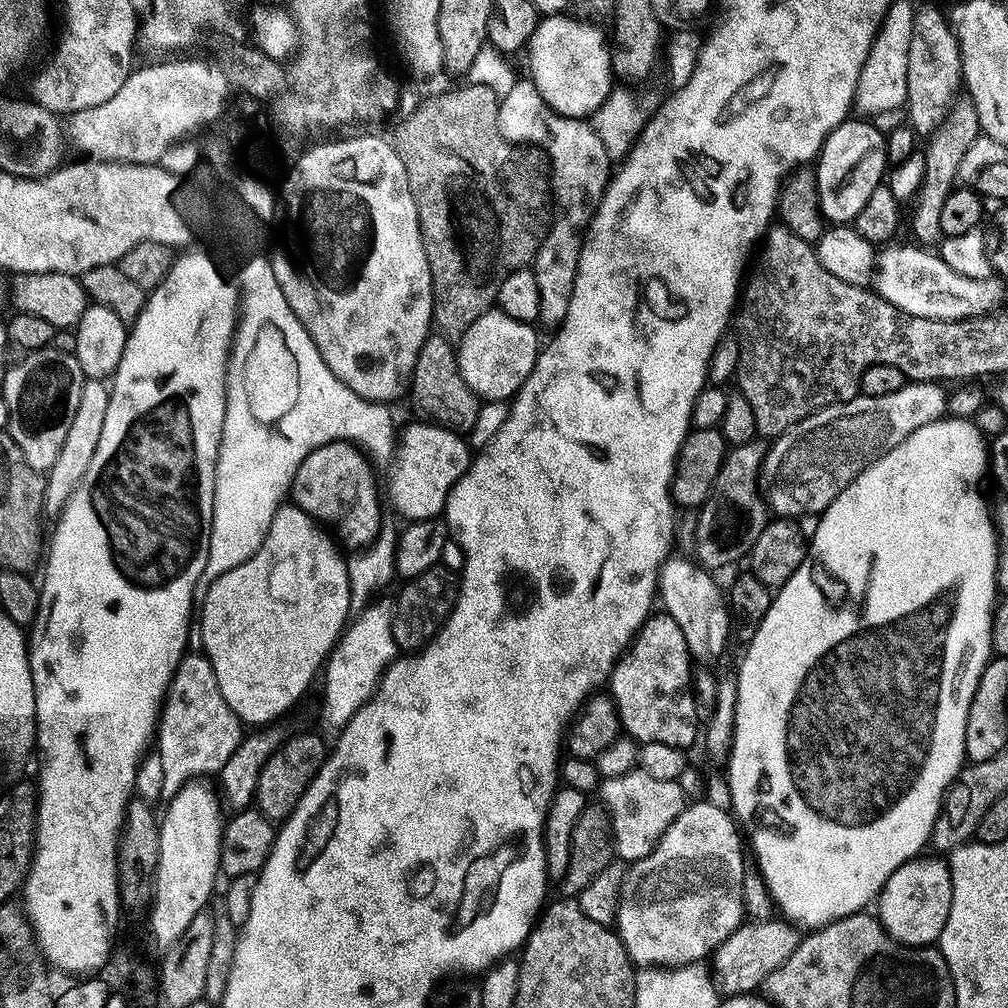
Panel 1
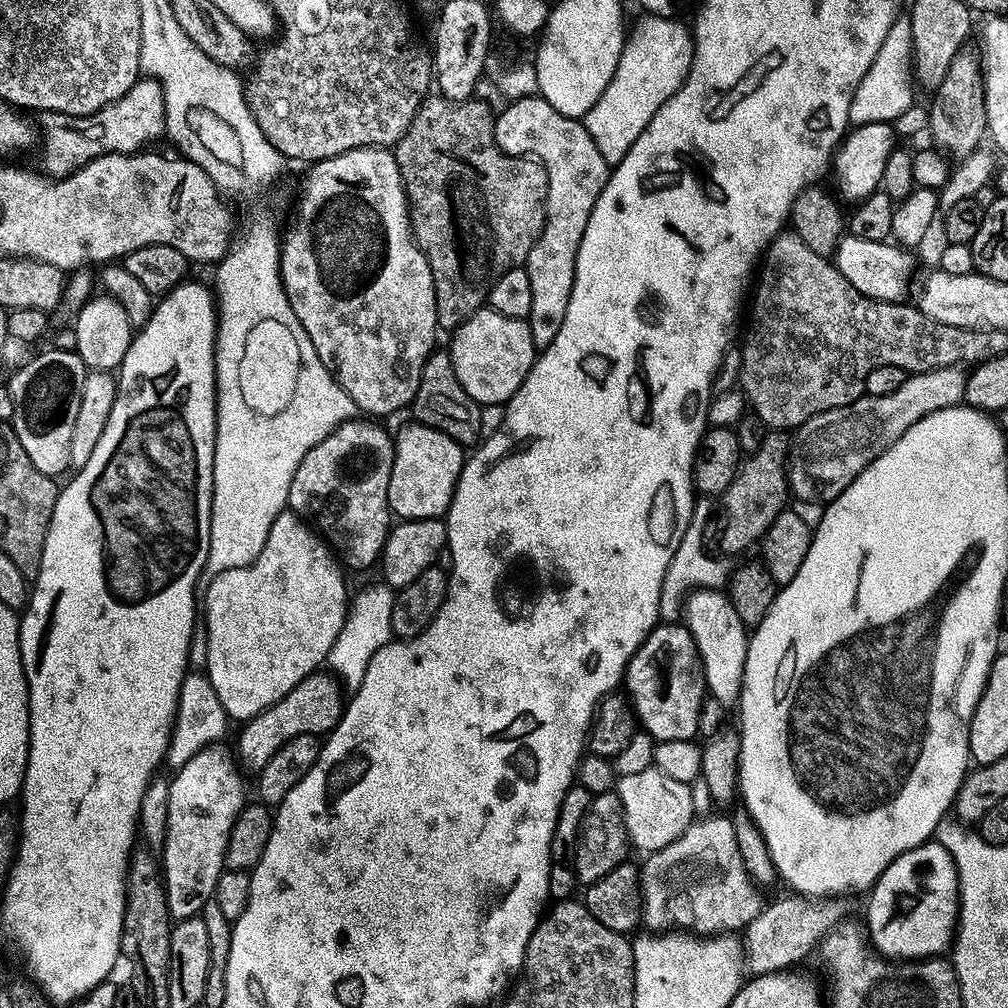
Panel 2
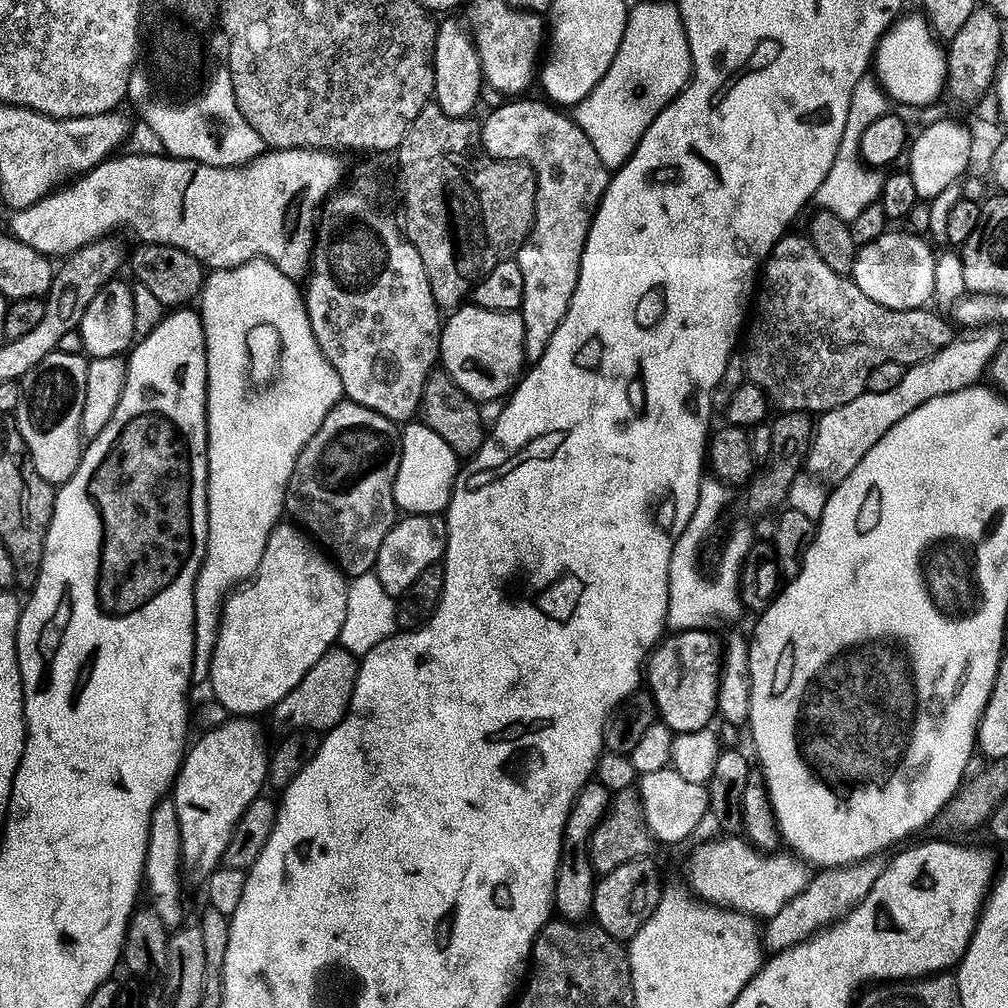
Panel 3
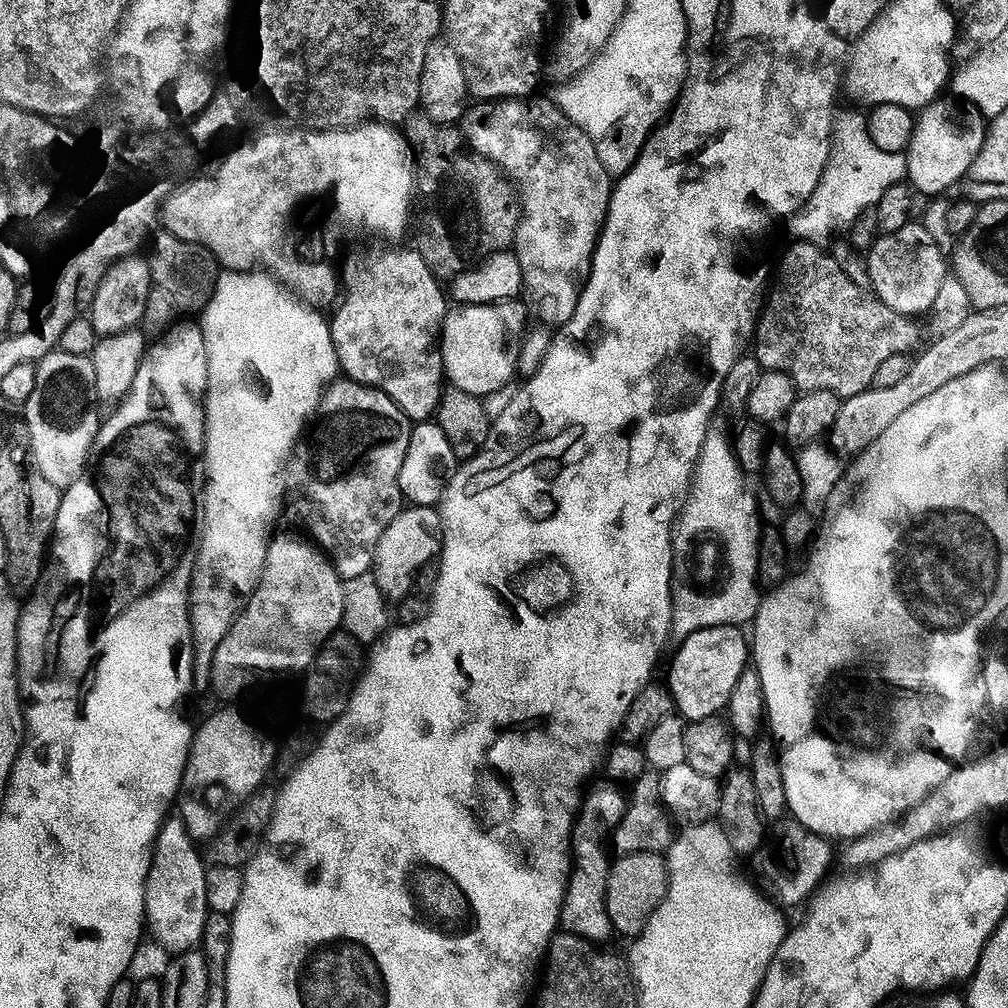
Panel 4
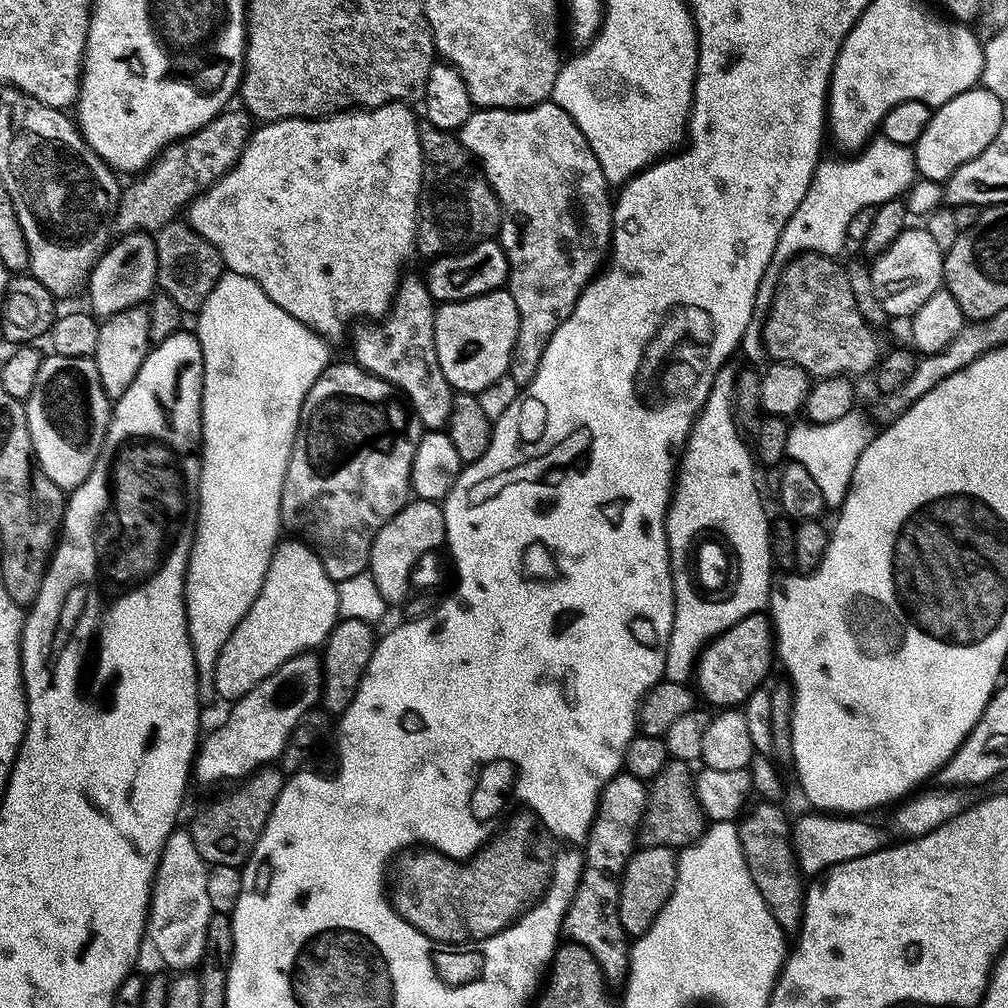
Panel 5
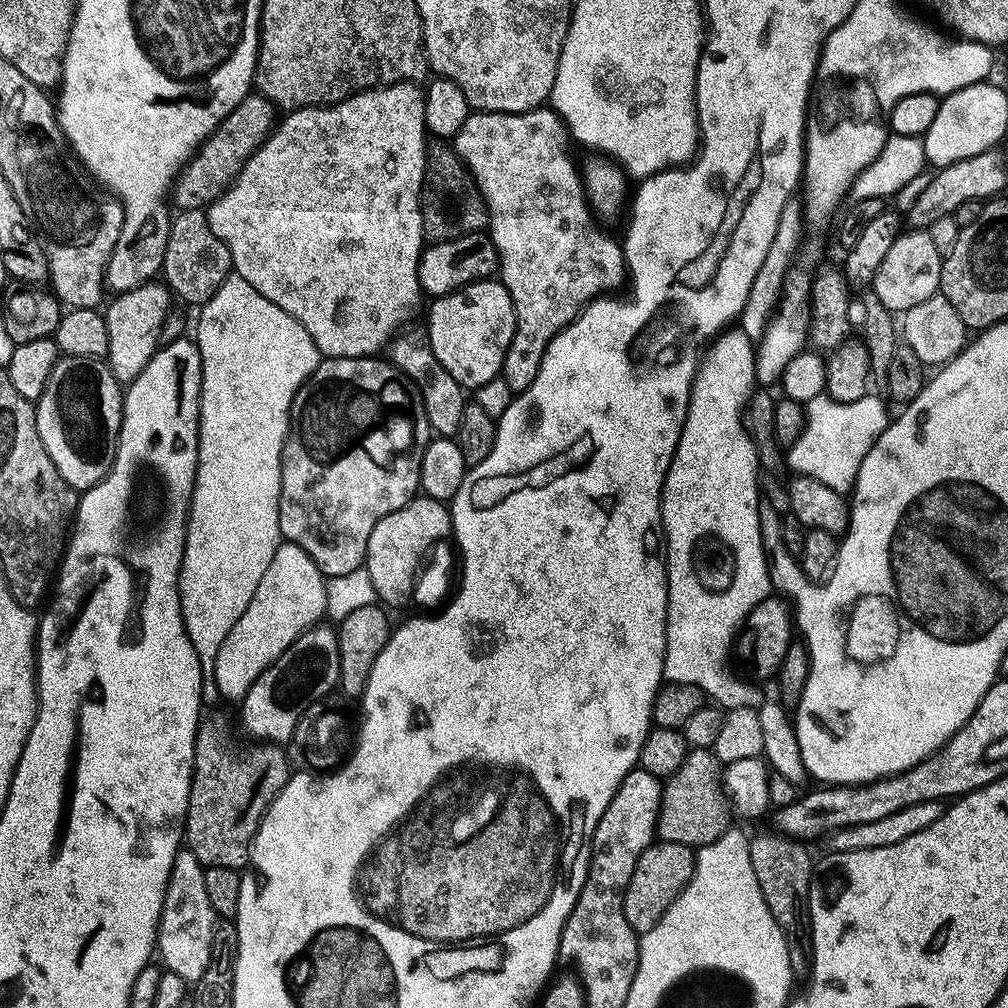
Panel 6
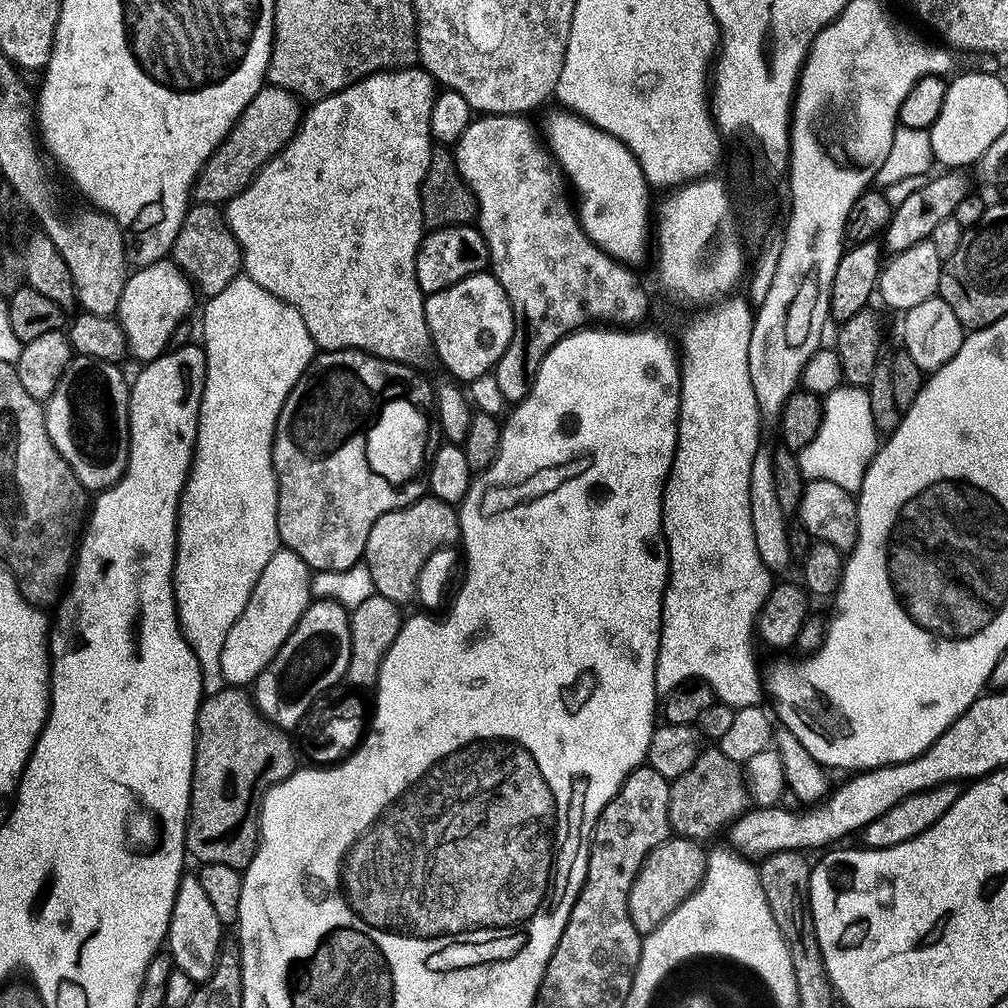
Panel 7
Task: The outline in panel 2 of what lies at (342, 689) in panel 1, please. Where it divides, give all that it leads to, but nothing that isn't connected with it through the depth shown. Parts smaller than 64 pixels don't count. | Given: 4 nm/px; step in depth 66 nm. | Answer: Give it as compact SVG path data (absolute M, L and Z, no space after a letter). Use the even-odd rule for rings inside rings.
M383 582L368 584L357 596L355 593L351 597L344 625L338 638L334 638L326 661L327 667L345 689L354 690L360 685L366 674L366 666L370 666L370 658L374 658L374 654L393 639L390 613L394 610L395 601L396 592Z

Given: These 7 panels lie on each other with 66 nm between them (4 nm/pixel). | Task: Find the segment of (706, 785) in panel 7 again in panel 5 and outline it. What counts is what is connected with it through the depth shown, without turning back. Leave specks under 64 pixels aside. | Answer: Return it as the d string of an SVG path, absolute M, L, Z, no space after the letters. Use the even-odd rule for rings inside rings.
M669 759L664 770L647 785L648 801L640 823L639 843L679 850L693 844L706 829L706 817L693 791L693 769L689 761Z

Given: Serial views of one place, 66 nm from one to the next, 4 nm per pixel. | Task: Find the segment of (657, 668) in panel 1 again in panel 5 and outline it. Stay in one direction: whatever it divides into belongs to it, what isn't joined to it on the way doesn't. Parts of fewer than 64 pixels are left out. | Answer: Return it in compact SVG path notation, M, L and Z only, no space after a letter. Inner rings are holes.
M761 611L742 617L722 635L705 645L694 669L697 691L716 708L734 708L743 705L757 691L774 660L774 629L769 617Z

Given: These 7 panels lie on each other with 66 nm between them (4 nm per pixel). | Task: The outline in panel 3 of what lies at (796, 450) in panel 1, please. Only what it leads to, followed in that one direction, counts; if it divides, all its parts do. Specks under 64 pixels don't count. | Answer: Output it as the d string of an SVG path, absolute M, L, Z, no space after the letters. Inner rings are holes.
M981 324L978 328L964 328L960 333L953 335L952 341L938 354L926 358L922 362L905 367L902 382L894 386L894 390L882 390L881 392L869 392L865 390L861 396L854 398L854 402L846 402L841 408L832 408L823 413L815 423L812 433L812 444L808 448L806 468L809 468L816 476L821 476L821 481L832 480L839 482L866 458L870 446L878 442L906 414L918 410L932 398L938 398L944 394L957 392L963 388L973 387L981 375L985 375L986 369L995 358L1000 345L1006 339L1005 333L996 324Z

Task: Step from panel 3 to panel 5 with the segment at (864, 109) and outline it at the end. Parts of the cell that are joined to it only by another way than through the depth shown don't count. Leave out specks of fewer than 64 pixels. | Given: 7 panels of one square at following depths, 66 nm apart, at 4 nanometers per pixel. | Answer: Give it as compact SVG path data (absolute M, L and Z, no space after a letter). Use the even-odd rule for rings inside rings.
M882 134L872 138L863 148L847 158L849 160L821 159L806 190L806 198L798 202L798 210L794 210L778 238L778 246L771 256L770 266L766 268L758 293L755 294L755 310L741 340L741 355L744 354L752 361L749 363L758 364L754 362L765 359L764 319L772 307L785 265L794 257L804 252L815 252L817 248L837 248L843 253L846 226L850 226L850 218L854 218L858 210L875 208L887 200L903 197L918 179L915 151L909 145L890 142Z

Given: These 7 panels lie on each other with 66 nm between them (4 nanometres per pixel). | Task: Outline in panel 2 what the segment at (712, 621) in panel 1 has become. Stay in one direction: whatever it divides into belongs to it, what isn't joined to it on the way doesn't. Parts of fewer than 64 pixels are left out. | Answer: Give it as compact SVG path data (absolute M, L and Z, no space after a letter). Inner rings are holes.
M710 588L689 591L682 605L682 624L696 643L707 695L717 699L726 710L731 709L731 704L739 705L750 636L729 597Z

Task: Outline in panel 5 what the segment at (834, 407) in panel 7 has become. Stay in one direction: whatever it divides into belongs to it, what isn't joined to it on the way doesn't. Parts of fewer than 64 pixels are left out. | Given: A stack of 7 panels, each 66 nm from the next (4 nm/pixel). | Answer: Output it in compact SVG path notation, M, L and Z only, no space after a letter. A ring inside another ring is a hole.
M851 412L822 424L794 424L785 440L785 455L798 461L810 474L823 494L825 505L832 510L843 504L849 482L853 478L853 468L870 439L870 431L868 432L856 415L857 413Z

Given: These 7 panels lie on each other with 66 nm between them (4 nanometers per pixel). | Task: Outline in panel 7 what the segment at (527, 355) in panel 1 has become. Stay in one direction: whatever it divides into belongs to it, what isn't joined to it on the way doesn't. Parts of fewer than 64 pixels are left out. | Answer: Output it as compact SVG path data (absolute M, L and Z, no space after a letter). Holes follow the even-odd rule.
M485 270L446 290L427 293L424 313L432 335L434 356L444 363L449 377L469 382L491 373L502 358L514 334L514 314L506 290L496 281L491 271Z

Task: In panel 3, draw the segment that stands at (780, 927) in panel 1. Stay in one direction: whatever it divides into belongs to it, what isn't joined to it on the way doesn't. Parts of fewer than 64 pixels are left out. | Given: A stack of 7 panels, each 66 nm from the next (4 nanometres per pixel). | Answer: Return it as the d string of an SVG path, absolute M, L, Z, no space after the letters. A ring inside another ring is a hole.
M883 855L869 856L868 859L860 860L856 864L845 864L838 868L817 871L817 876L815 873L809 879L802 894L790 898L790 902L786 902L786 906L782 906L778 914L767 917L768 929L766 927L763 929L763 943L769 949L772 947L773 953L778 953L784 948L792 948L795 944L800 944L821 928L835 924L840 917L860 904L866 898L866 894L870 894L870 886L874 886L874 882L882 874L885 863Z

